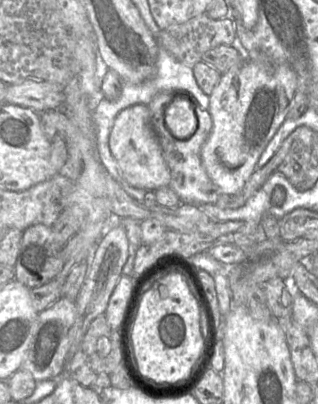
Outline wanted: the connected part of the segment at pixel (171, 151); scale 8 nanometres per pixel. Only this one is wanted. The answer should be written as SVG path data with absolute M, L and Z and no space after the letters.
M162 91L152 98L147 105L150 112L151 126L156 134L163 157L170 171L169 187L178 195L181 202L193 205L200 205L206 203L216 203L221 194L215 184L207 175L205 168L201 161L200 151L201 147L206 141L211 128L212 118L208 109L202 108L195 98L190 95L198 120L198 127L195 133L187 139L178 139L174 137L165 125L165 110L168 104L172 101L175 95L185 93L183 91Z

